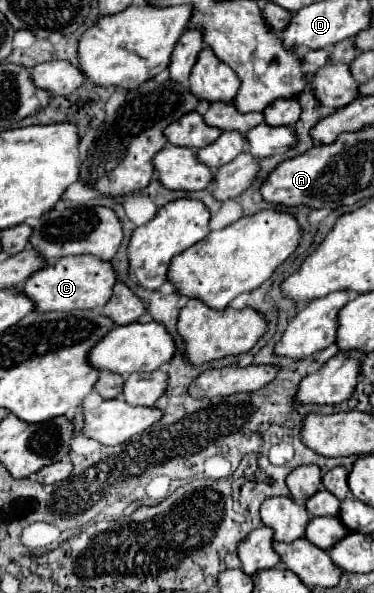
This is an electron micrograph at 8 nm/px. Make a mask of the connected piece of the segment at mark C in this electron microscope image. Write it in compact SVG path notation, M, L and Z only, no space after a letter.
M66 256L60 258L58 262L50 262L46 268L30 276L22 290L26 296L34 300L36 310L70 312L70 310L102 308L110 300L116 282L118 274L110 262L104 262L98 256Z

